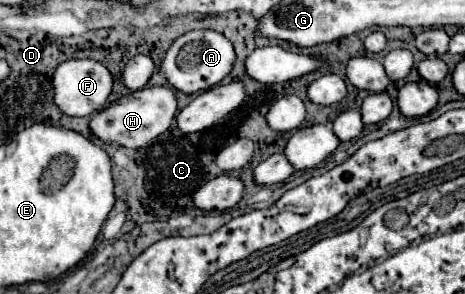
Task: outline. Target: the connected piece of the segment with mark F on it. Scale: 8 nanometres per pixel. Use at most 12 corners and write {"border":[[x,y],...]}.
{"border":[[66,60],[52,78],[66,116],[90,116],[112,92],[94,60]]}

